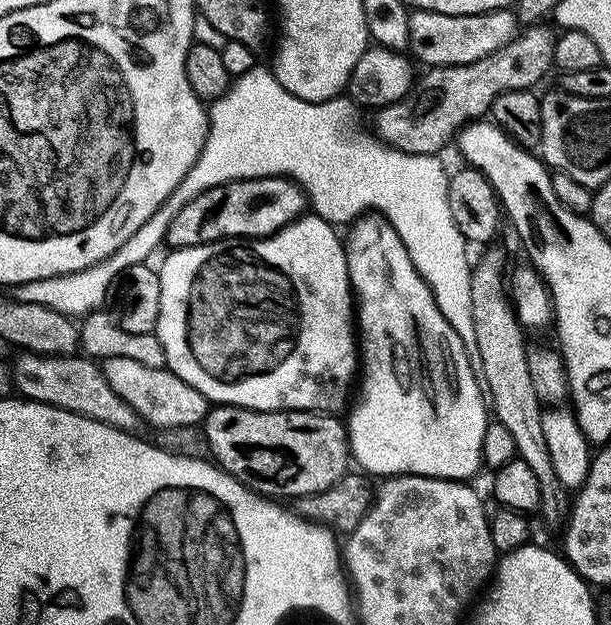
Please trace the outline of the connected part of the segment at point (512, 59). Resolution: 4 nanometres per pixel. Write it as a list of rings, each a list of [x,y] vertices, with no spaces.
[[[531,24],[524,30],[527,30],[524,34],[523,31],[516,33],[514,40],[509,44],[476,62],[464,66],[432,66],[424,69],[423,79],[420,77],[399,102],[389,103],[377,110],[373,130],[379,141],[406,154],[438,155],[439,149],[450,138],[452,141],[464,126],[472,120],[482,119],[490,111],[497,96],[510,90],[529,90],[538,87],[537,84],[546,76],[547,69],[552,69],[556,35],[551,34],[547,24]]]

